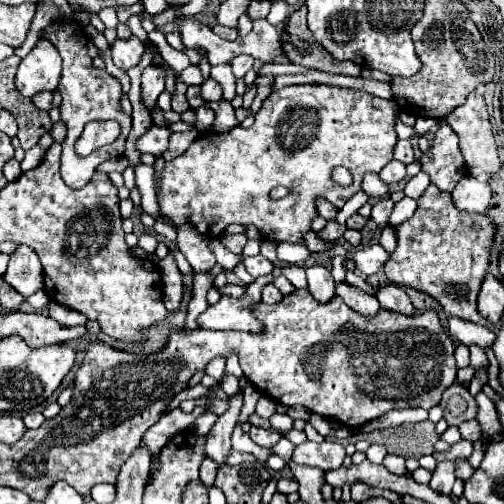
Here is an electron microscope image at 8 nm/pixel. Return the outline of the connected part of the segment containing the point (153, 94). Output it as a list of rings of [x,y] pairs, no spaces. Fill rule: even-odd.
[[[154,65],[146,67],[142,73],[142,103],[150,113],[158,107],[156,99],[164,91],[164,77],[166,77],[166,71]]]

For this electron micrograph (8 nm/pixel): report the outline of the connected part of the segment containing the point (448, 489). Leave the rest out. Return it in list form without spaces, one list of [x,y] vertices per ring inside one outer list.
[[[444,461],[444,463],[438,463],[434,475],[432,475],[432,481],[430,481],[430,487],[436,491],[436,493],[442,493],[442,495],[450,495],[452,493],[452,485],[454,485],[454,463],[452,461]]]

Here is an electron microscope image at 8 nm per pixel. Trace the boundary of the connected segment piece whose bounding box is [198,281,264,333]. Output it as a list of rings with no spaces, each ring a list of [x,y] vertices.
[[[256,281],[252,285],[246,287],[246,293],[242,297],[228,297],[222,295],[220,301],[216,305],[210,305],[200,317],[198,317],[198,325],[200,329],[216,329],[216,331],[226,331],[226,329],[234,329],[234,331],[246,331],[246,333],[262,333],[264,325],[252,315],[252,307],[258,305],[258,301],[262,301],[262,287],[256,285]]]

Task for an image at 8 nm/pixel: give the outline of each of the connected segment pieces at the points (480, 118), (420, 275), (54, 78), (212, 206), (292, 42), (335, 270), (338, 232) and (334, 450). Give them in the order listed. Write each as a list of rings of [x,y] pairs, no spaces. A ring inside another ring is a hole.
[[[472,91],[466,99],[464,105],[456,107],[450,115],[442,117],[442,121],[446,121],[450,125],[450,129],[460,137],[460,151],[466,159],[468,171],[470,175],[478,177],[478,175],[492,175],[500,169],[500,159],[498,159],[498,149],[494,143],[494,135],[492,135],[492,127],[488,121],[488,111],[486,111],[486,103],[484,97],[478,95],[476,91]]]
[[[428,185],[426,191],[422,193],[422,197],[418,199],[418,209],[416,213],[394,227],[396,231],[396,249],[390,255],[388,263],[384,265],[384,273],[386,277],[398,285],[398,287],[412,287],[416,291],[428,293],[432,295],[442,309],[446,311],[446,315],[454,315],[472,323],[482,321],[482,317],[476,311],[476,297],[482,285],[482,279],[488,271],[488,255],[490,255],[490,247],[494,241],[494,225],[488,219],[488,215],[480,215],[480,213],[460,213],[454,205],[452,205],[452,197],[450,193],[444,193],[440,189],[436,189],[434,185]]]
[[[40,39],[38,45],[22,59],[16,73],[16,89],[24,97],[34,97],[42,91],[56,91],[60,81],[60,55],[50,41]]]
[[[312,85],[312,101],[304,103],[296,97],[278,101],[268,97],[256,113],[256,123],[250,129],[236,127],[226,133],[200,133],[182,155],[164,165],[158,177],[158,213],[170,219],[176,227],[190,223],[206,239],[218,239],[224,235],[228,225],[242,223],[258,227],[266,241],[302,243],[302,235],[310,231],[310,223],[318,215],[314,205],[318,195],[326,197],[334,207],[344,207],[344,203],[360,191],[364,173],[380,173],[380,169],[392,161],[392,149],[398,141],[394,131],[396,111],[398,107],[394,101],[380,99],[366,91],[330,85]],[[338,165],[352,173],[352,185],[344,187],[332,181],[332,169]],[[278,185],[288,187],[290,193],[284,199],[274,201],[268,197],[268,191]]]
[[[306,7],[296,9],[286,25],[286,31],[282,35],[282,49],[284,55],[290,59],[290,63],[308,67],[308,69],[320,69],[328,73],[340,73],[350,77],[360,77],[360,67],[348,61],[336,61],[328,51],[322,49],[322,45],[312,37],[308,25],[306,25]]]
[[[335,256],[332,259],[331,275],[336,284],[346,282],[343,261],[344,258],[341,256]]]
[[[328,221],[328,225],[326,225],[322,231],[318,231],[316,235],[318,235],[322,241],[332,243],[332,241],[338,241],[338,239],[344,235],[344,231],[346,231],[346,227],[340,227],[336,221]]]
[[[304,441],[304,443],[296,445],[296,449],[292,453],[292,461],[300,463],[300,465],[314,465],[314,467],[320,467],[322,471],[338,469],[342,465],[344,457],[346,457],[344,447],[340,443],[332,443],[332,441],[322,441],[322,443]]]

